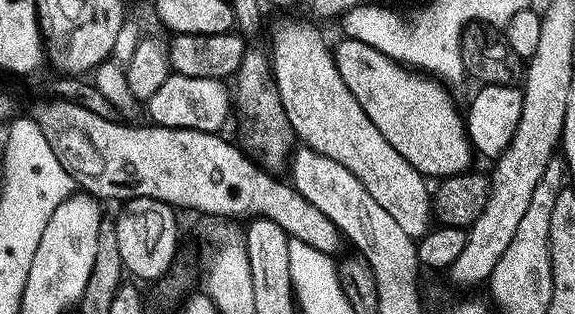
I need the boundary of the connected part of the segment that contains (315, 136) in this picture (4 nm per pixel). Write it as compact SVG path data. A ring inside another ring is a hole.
M308 22L282 23L272 34L270 57L272 76L295 137L304 141L301 143L307 149L330 156L330 160L338 160L342 168L354 172L362 188L394 216L402 232L415 240L428 233L434 222L434 198L430 190L428 194L425 175L414 169L374 128L374 120L362 112L362 106L346 88L333 51L324 43L319 28Z

